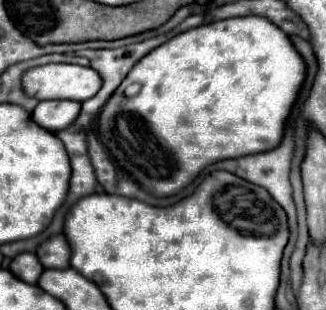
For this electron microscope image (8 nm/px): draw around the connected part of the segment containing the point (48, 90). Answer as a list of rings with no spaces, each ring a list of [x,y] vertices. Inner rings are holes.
[[[45,64],[29,68],[21,76],[27,96],[37,100],[77,100],[93,98],[101,86],[99,74],[77,64]]]

